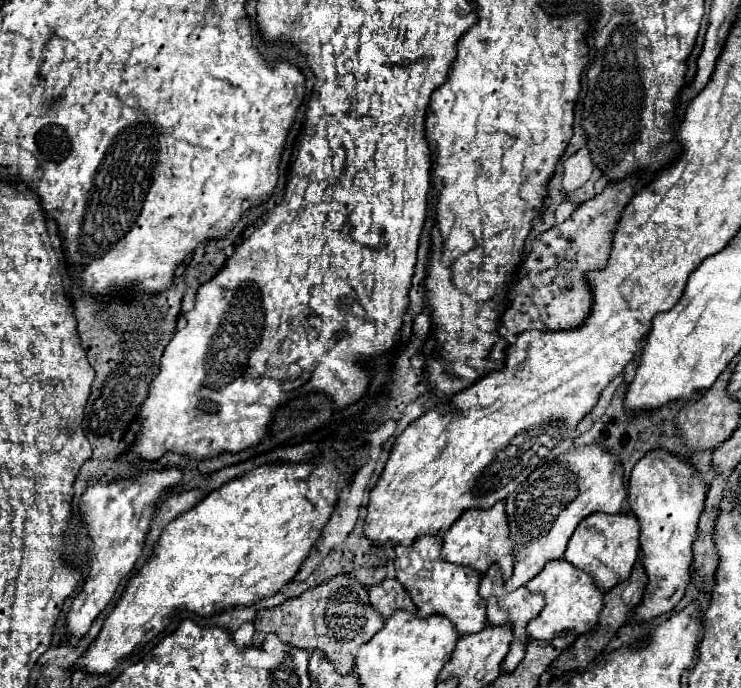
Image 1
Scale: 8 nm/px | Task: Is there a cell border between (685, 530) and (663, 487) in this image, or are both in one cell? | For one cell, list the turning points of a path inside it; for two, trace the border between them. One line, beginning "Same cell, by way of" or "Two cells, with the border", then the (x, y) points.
Same cell, by way of (679, 509)

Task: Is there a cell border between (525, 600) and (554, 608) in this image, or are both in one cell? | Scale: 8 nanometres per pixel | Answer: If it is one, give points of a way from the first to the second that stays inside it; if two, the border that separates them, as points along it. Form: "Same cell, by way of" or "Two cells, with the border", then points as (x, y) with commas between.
Two cells, with the border (525, 586), (529, 591), (540, 594), (545, 600), (543, 610), (537, 617), (528, 622), (527, 633), (530, 640)

